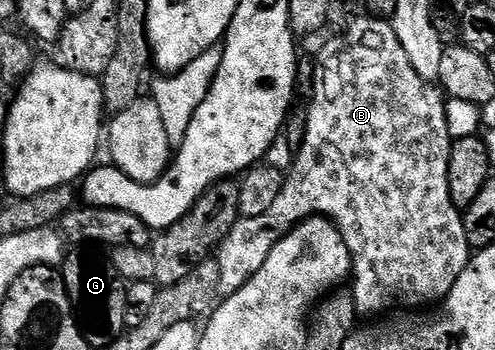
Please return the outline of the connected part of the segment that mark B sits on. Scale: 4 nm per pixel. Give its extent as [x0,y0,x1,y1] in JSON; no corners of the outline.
[215,16,471,315]

